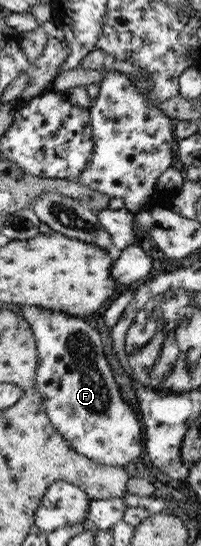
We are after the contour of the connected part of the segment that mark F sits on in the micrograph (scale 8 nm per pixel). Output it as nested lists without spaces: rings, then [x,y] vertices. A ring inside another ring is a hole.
[[[18,305],[22,310],[21,318],[28,323],[28,327],[32,330],[33,339],[36,344],[37,349],[37,368],[35,373],[35,390],[41,395],[41,409],[50,420],[50,423],[58,430],[58,433],[67,441],[67,444],[80,455],[85,458],[91,459],[92,461],[98,462],[99,464],[105,466],[123,466],[125,468],[131,469],[132,465],[140,458],[143,453],[142,451],[142,439],[144,438],[143,428],[140,423],[136,420],[136,415],[134,411],[128,407],[128,405],[120,397],[118,392],[118,386],[112,378],[112,373],[110,372],[110,367],[104,358],[104,353],[102,352],[102,343],[100,342],[100,336],[98,332],[90,325],[88,325],[82,319],[76,316],[66,316],[64,313],[59,311],[52,311],[51,309],[42,309],[41,307],[34,307],[33,305]]]

